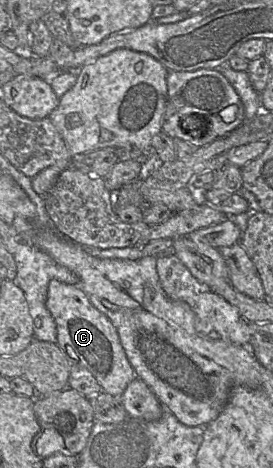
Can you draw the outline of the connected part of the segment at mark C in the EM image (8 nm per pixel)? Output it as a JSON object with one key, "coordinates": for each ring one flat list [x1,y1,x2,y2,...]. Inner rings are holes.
{"coordinates":[[52,279,48,284,45,305,55,321,56,344,69,362,88,369,101,386,101,391,120,398,137,375,109,319,92,305,81,289,56,279]]}

